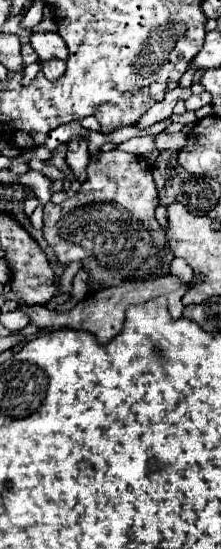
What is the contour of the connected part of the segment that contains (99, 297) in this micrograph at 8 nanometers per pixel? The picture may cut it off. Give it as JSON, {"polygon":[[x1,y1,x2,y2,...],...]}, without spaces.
{"polygon":[[166,275,166,277,156,277,152,281,124,281,116,287,104,287,102,291,96,291,96,293,90,293,84,301,80,301,74,309,66,311,66,313,60,313,60,311,50,311,48,307,44,305,36,305,36,307,30,307,30,305,20,305,18,311,26,313,30,317,30,325,36,325,36,327,60,327,60,325,70,325,72,329,86,329,86,331,92,331,94,335,98,335,98,339,102,343,108,343,108,339,116,337,116,333,120,333,122,329,122,323,124,323,124,311,128,305,134,305,134,303,144,303,144,301,150,301,150,299,156,299,158,295,166,295,168,297,168,309,170,309,170,315,172,319,180,319,182,317,182,295,196,283,198,275,192,277,190,283,182,283,176,275]]}

